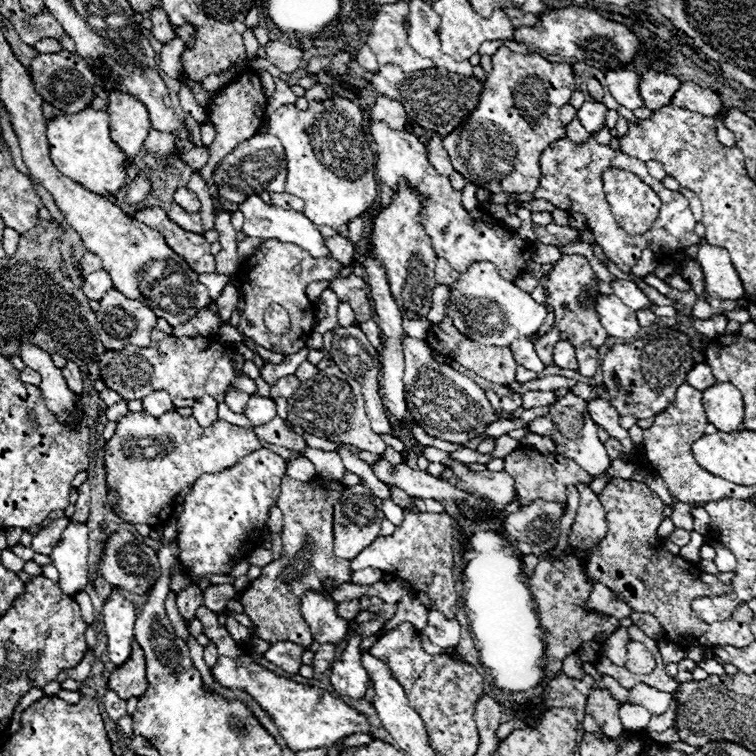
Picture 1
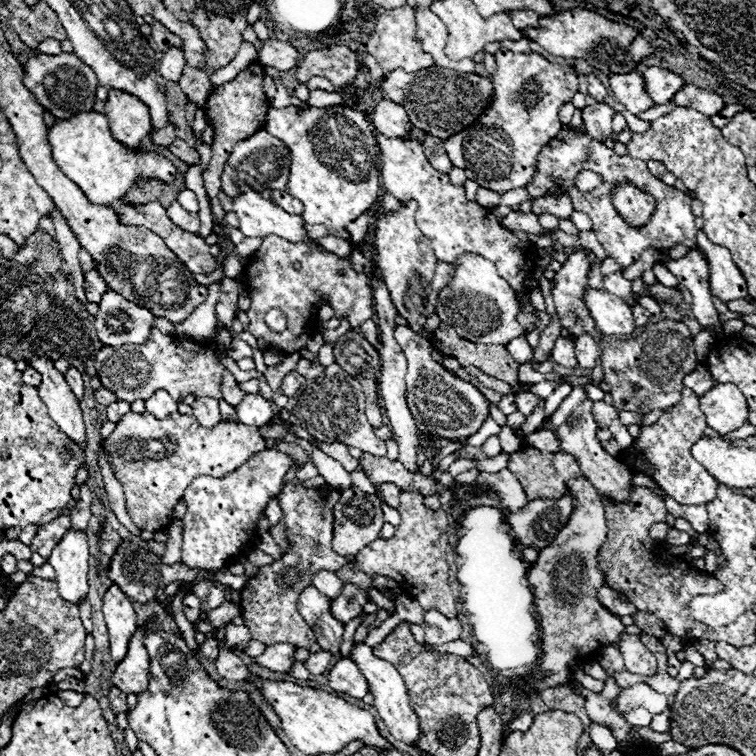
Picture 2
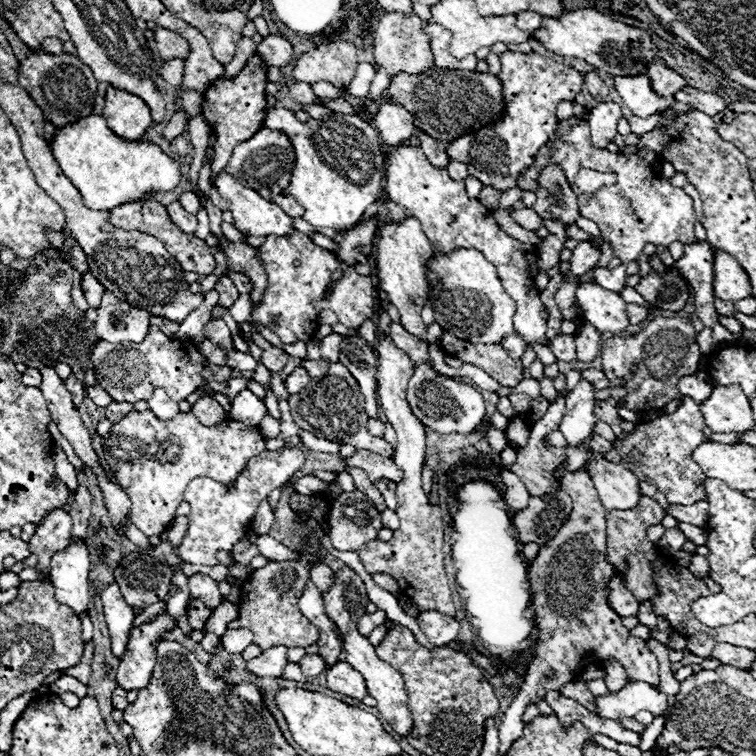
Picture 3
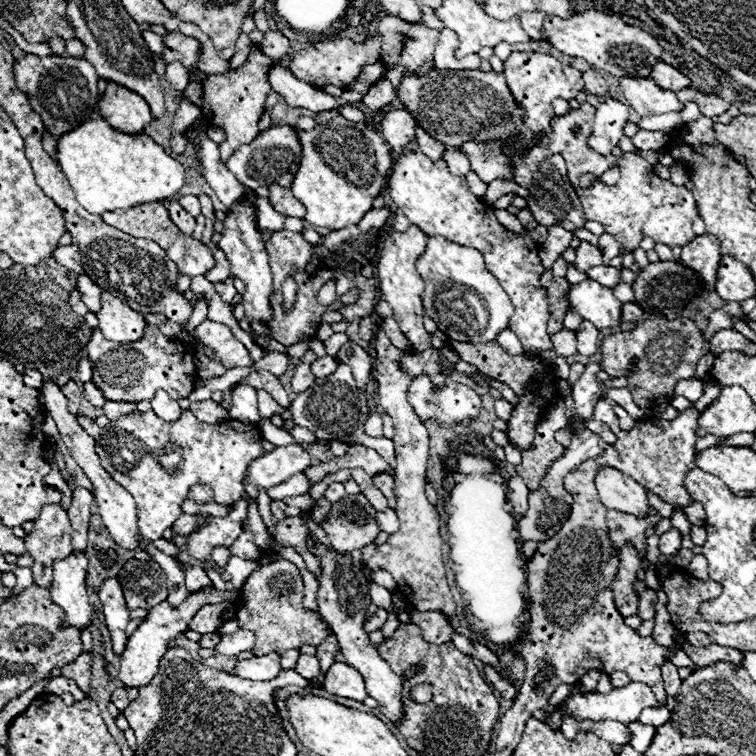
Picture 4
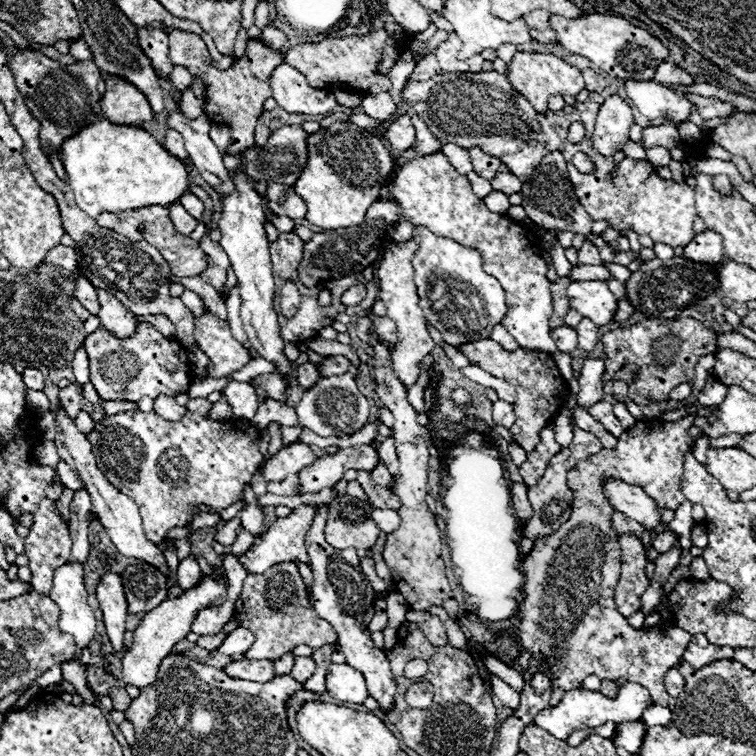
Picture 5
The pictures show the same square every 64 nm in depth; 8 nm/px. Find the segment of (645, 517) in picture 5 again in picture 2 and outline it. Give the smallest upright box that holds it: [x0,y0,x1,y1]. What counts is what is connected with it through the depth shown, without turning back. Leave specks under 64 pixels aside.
[546,386,632,502]

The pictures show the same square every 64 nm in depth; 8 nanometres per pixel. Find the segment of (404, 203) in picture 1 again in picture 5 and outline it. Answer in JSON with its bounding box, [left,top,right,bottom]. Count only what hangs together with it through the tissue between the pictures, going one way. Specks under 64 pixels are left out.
[376,236,436,388]

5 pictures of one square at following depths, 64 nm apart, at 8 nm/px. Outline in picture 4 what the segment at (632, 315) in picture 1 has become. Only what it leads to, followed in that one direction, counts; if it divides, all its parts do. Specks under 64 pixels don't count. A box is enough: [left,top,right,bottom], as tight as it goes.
[570,280,622,330]

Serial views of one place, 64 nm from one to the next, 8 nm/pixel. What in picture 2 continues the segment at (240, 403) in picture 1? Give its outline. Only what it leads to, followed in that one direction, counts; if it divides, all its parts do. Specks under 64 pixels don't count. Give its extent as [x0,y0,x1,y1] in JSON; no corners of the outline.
[222,370,244,408]

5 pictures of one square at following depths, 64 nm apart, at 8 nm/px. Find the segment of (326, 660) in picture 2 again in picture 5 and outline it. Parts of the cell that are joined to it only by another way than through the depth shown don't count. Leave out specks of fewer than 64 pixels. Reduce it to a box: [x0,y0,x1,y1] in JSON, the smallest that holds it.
[292,656,316,682]

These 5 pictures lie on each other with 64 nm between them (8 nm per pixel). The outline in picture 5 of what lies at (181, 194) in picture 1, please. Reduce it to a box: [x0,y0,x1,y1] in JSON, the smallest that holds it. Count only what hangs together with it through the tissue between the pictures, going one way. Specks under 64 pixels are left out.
[178,194,204,220]

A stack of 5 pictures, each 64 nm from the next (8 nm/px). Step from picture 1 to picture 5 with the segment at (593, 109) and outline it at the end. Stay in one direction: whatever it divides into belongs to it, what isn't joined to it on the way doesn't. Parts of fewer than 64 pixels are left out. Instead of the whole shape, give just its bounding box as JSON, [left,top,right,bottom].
[592,96,634,156]

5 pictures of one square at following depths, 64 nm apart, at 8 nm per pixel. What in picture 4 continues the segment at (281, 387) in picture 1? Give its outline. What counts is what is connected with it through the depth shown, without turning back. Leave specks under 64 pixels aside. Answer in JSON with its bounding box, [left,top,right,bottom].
[290,364,316,394]

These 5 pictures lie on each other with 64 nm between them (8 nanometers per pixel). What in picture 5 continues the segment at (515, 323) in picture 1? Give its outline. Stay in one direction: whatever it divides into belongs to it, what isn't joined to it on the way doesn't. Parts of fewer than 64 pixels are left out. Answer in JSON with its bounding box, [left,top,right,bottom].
[412,226,508,346]

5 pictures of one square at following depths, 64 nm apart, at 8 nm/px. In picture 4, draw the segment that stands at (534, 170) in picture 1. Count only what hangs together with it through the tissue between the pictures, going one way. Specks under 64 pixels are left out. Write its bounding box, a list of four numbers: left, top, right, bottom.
[458,52,584,184]

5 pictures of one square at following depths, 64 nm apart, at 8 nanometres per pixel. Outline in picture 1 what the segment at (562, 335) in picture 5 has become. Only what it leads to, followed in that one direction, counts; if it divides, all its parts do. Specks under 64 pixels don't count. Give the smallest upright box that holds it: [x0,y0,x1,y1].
[554,340,578,370]

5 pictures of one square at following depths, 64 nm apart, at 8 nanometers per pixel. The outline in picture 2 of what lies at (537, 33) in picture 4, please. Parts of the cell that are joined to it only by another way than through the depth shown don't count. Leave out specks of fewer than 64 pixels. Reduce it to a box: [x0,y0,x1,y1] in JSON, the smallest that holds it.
[508,12,538,30]

